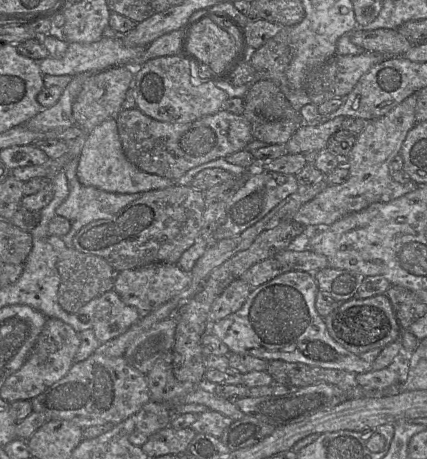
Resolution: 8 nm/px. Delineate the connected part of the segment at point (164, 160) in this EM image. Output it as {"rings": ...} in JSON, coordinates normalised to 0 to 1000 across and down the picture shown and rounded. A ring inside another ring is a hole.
{"rings":[[[323,235],[286,237],[269,257],[297,346],[326,368],[412,397],[445,368],[578,325],[595,307],[583,264],[567,248],[518,240],[433,268],[365,261]]]}

